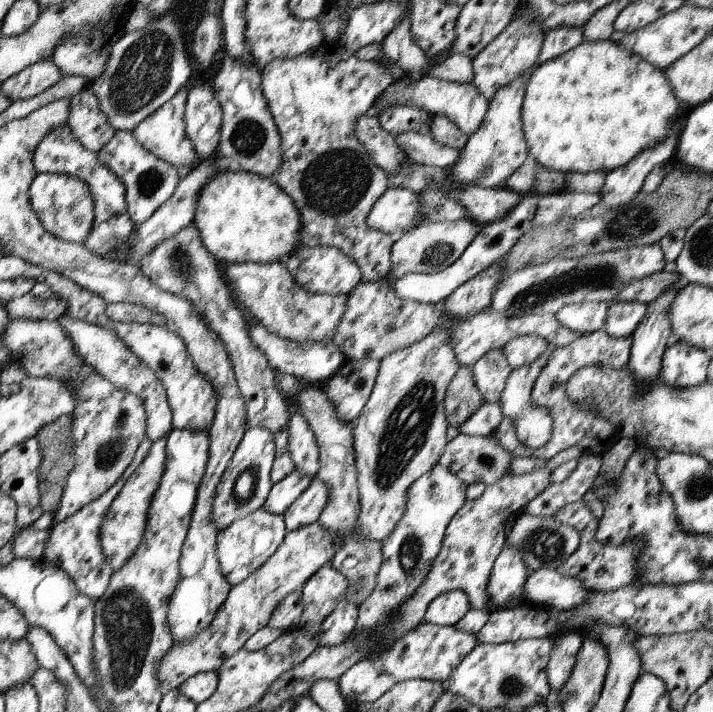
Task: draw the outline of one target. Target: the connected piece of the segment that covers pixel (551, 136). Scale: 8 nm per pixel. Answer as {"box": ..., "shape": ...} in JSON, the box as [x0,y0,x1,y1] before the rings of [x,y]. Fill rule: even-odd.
{"box":[521,39,682,174],"shape":[[[611,39],[594,42],[583,40],[576,48],[569,50],[567,53],[564,53],[554,60],[549,60],[547,63],[541,64],[531,74],[525,86],[521,117],[529,154],[532,158],[536,159],[538,166],[546,167],[551,171],[560,171],[564,174],[584,174],[592,171],[600,171],[608,174],[614,169],[626,166],[628,162],[641,152],[655,147],[658,143],[662,143],[671,132],[673,125],[677,122],[682,107],[682,104],[680,104],[679,100],[676,98],[675,92],[672,90],[672,85],[668,77],[662,69],[650,64],[635,52],[628,51],[625,46]]]}

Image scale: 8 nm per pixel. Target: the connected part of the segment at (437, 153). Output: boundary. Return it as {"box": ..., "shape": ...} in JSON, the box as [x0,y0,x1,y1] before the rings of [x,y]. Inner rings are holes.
{"box":[392,130,460,170],"shape":[[[407,130],[392,136],[414,163],[448,170],[458,160],[460,151],[437,143],[430,130]]]}

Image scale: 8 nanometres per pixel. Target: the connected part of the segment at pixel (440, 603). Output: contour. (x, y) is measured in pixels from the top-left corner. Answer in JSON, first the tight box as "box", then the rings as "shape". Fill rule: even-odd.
{"box":[424,590,471,626],"shape":[[[461,590],[448,591],[430,601],[424,622],[440,626],[454,626],[471,607],[468,595]]]}

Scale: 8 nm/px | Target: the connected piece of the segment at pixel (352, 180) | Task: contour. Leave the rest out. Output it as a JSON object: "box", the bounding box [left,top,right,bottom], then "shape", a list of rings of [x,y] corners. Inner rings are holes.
{"box":[261,43,396,282],"shape":[[[322,43],[320,47],[313,48],[303,55],[297,56],[293,59],[276,59],[270,65],[267,65],[261,71],[262,82],[261,89],[266,97],[268,108],[273,116],[275,125],[281,138],[281,163],[277,168],[277,171],[269,178],[275,181],[280,188],[284,189],[284,192],[288,193],[288,196],[292,197],[295,201],[297,208],[301,214],[301,223],[303,224],[303,230],[301,231],[301,244],[304,247],[334,247],[340,249],[346,256],[349,256],[361,270],[361,282],[376,282],[382,281],[390,276],[391,272],[391,248],[396,240],[391,235],[381,233],[376,229],[371,229],[366,224],[366,217],[371,211],[373,204],[388,190],[389,176],[387,172],[380,168],[372,159],[371,154],[367,151],[365,144],[358,140],[355,133],[356,121],[365,116],[366,113],[371,113],[374,101],[380,96],[381,92],[384,92],[395,80],[389,71],[381,64],[381,58],[376,58],[372,61],[362,60],[356,53],[346,50],[336,43]]]}

